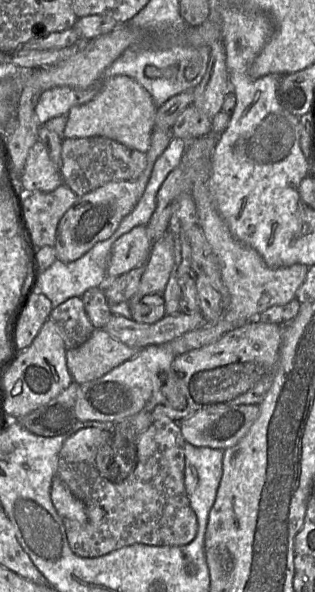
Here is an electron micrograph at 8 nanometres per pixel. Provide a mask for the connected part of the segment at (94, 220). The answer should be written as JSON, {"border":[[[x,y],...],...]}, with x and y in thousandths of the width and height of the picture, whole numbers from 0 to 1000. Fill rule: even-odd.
{"border":[[[489,215],[476,250],[463,257],[467,279],[435,302],[349,306],[289,324],[248,331],[241,341],[194,368],[181,385],[168,417],[184,439],[206,444],[232,443],[260,434],[305,410],[343,404],[365,392],[387,370],[429,351],[451,333],[492,274],[524,255],[549,231],[546,218]]]}

